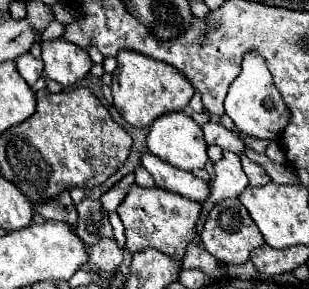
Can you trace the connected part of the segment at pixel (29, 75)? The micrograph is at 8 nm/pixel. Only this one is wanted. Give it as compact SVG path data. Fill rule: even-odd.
M22 54L22 56L16 60L16 68L18 68L20 76L22 76L30 86L34 86L34 82L36 82L36 80L40 78L40 74L42 74L44 64L42 64L42 60L36 60L32 54Z

